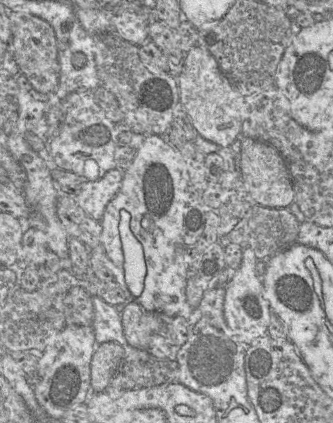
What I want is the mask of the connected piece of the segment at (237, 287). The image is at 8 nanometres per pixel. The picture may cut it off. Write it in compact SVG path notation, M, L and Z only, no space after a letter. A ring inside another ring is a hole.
M244 248L241 265L232 272L225 285L224 317L230 330L245 346L268 333L268 326L273 314L264 294L262 280L256 271L258 262L254 251L251 248Z

